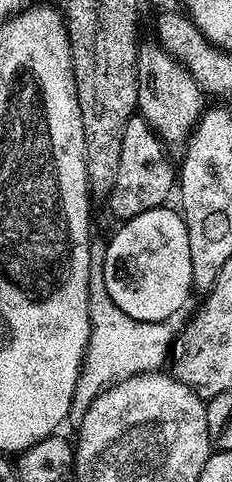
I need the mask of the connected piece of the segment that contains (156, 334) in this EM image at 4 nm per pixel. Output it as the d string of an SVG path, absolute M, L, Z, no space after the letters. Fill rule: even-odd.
M95 236L89 245L89 342L86 355L78 371L76 388L73 391L72 406L69 407L67 424L77 427L82 424L88 407L98 395L110 384L138 373L155 372L163 368L164 361L169 360L175 332L169 322L138 321L132 319L112 302L104 287L104 259L107 258L107 240Z

